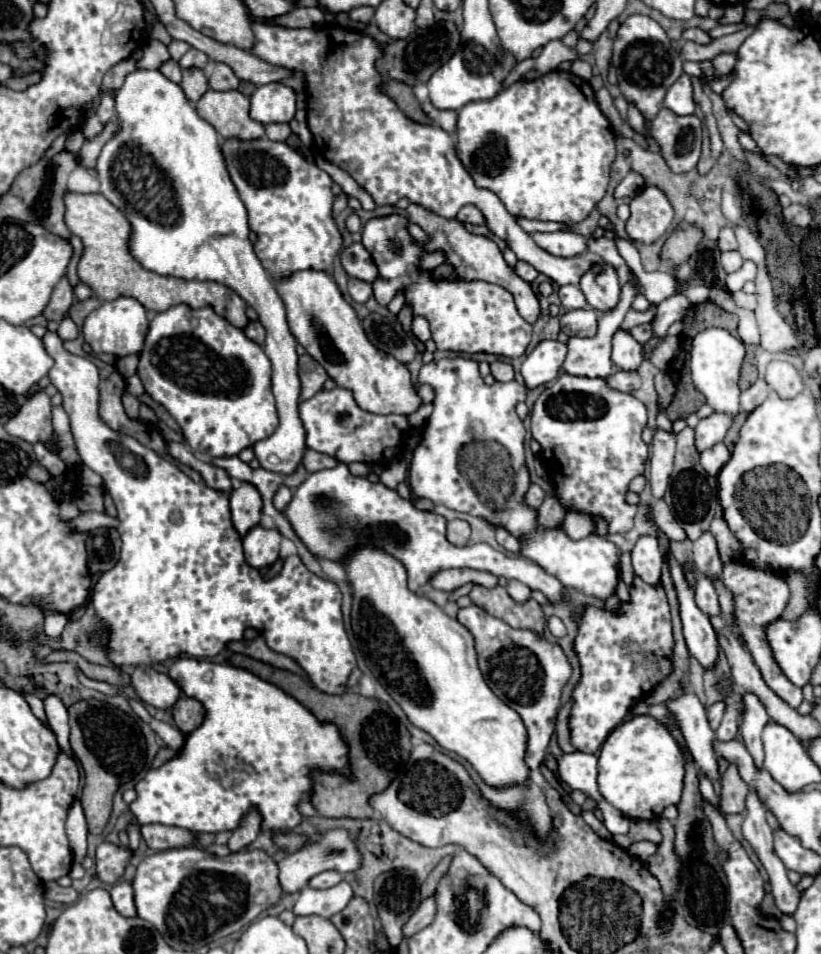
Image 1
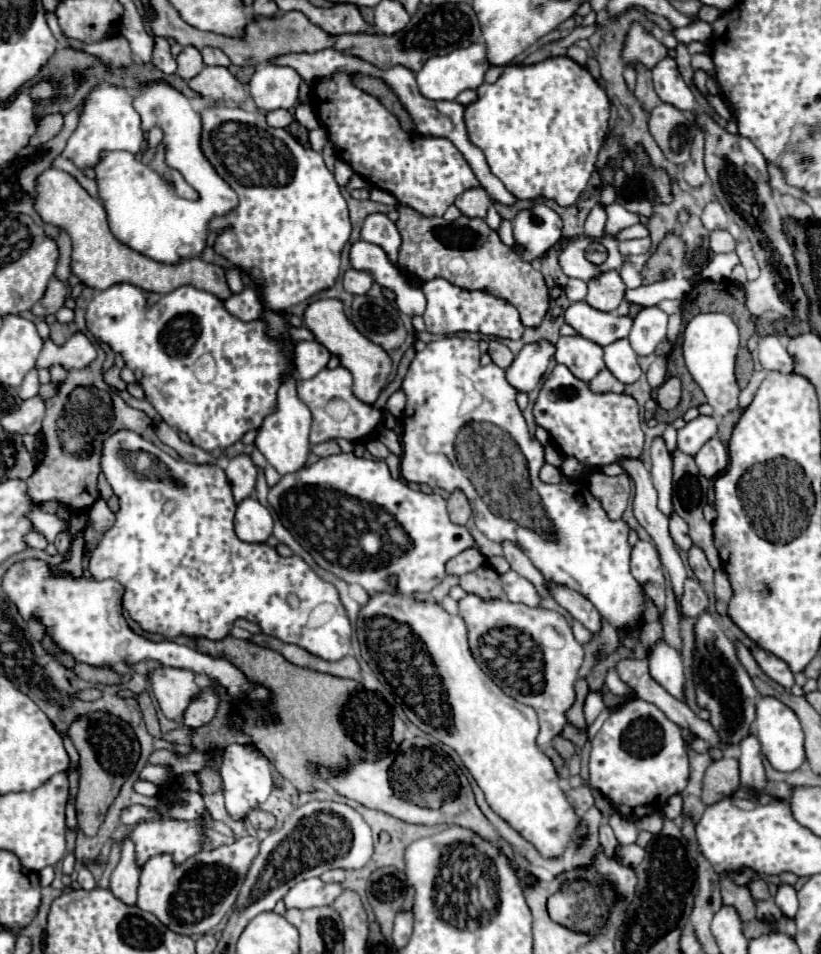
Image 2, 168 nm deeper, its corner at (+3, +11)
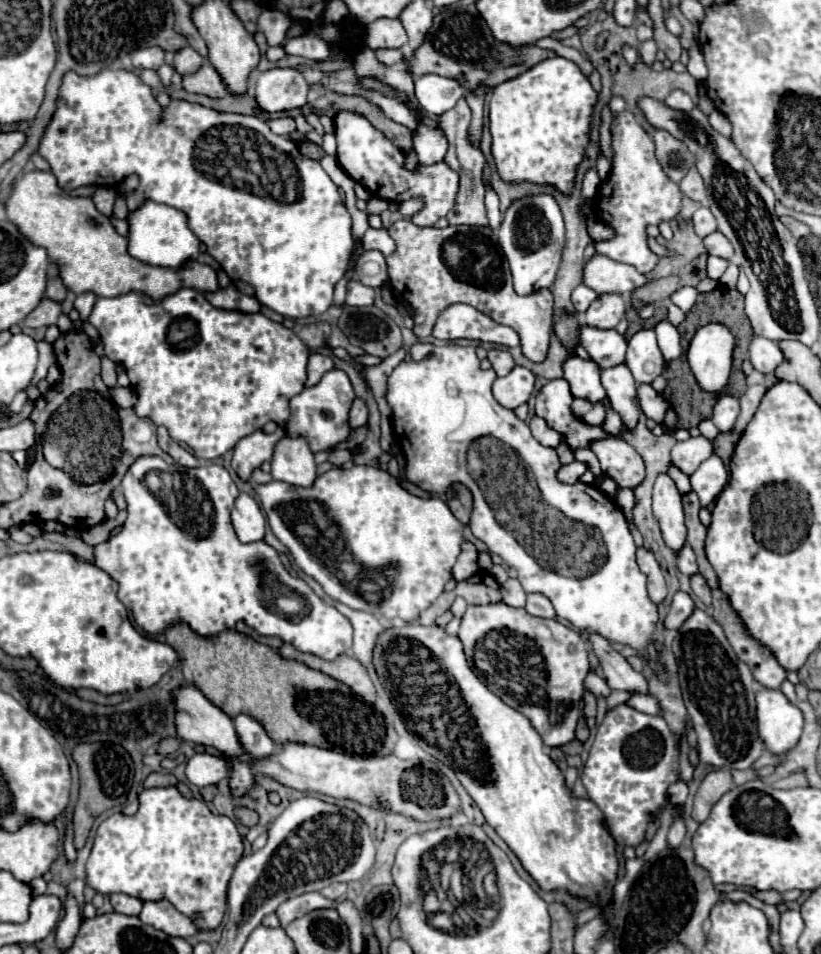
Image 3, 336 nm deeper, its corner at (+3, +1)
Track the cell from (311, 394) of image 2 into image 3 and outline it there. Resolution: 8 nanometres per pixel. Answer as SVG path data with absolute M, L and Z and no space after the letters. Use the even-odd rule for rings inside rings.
M329 370L319 384L305 388L301 394L293 396L289 400L289 408L291 408L291 418L285 426L289 436L305 436L309 438L309 446L311 452L321 452L321 450L329 450L341 442L349 440L351 434L351 426L349 426L349 408L351 402L355 398L353 386L347 378L347 374L343 370Z

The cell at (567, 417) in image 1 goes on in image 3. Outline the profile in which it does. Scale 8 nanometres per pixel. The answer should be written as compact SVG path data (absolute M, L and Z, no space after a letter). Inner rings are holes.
M565 378L549 380L537 394L535 412L539 418L547 422L549 428L561 434L561 442L565 442L571 450L589 448L591 440L611 438L603 426L591 428L591 424L583 424L577 416L571 416L573 396L569 392L569 384Z

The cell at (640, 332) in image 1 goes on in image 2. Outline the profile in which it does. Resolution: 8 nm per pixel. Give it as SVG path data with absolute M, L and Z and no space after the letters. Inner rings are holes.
M575 302L565 310L565 322L571 324L583 338L607 346L629 336L633 320L629 316L607 314L587 306L587 302Z

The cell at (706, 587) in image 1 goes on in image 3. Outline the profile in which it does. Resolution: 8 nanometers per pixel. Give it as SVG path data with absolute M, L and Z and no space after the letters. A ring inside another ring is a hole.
M677 592L673 596L673 604L671 610L665 618L665 628L681 628L683 622L691 616L691 612L695 610L695 602L687 592Z

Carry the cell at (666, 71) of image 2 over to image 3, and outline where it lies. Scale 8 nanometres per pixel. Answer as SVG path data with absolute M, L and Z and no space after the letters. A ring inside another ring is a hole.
M673 90L667 98L665 98L665 104L669 108L675 108L675 110L681 110L681 112L689 112L691 108L695 108L695 102L689 98L689 94L685 94L683 90Z

